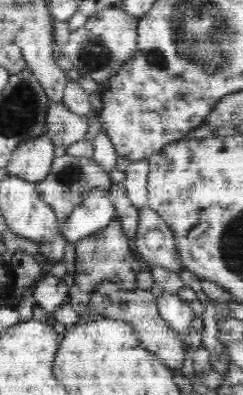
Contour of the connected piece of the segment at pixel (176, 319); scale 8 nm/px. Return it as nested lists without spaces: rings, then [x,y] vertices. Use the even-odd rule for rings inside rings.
[[[163,292],[156,302],[161,318],[165,320],[169,327],[178,333],[183,339],[186,333],[192,331],[195,314],[188,303],[180,299],[177,294]]]

